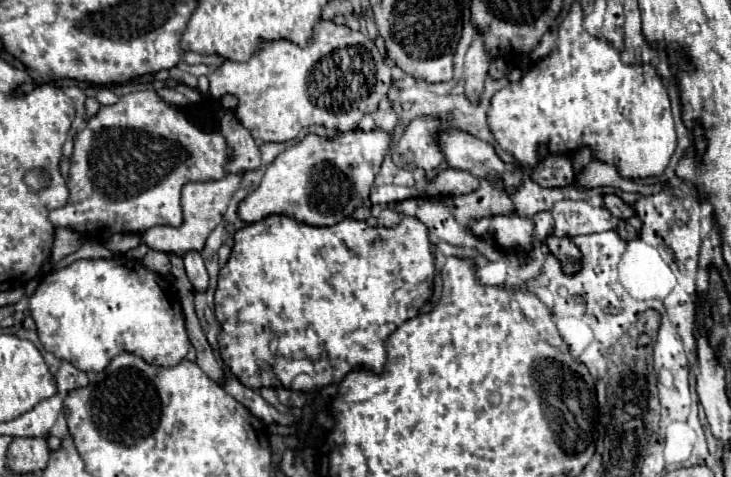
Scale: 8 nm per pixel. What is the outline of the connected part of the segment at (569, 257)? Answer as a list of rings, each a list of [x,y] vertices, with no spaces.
[[[549,236],[547,238],[547,248],[561,262],[565,274],[579,272],[579,266],[581,266],[581,250],[571,242],[571,238]]]

